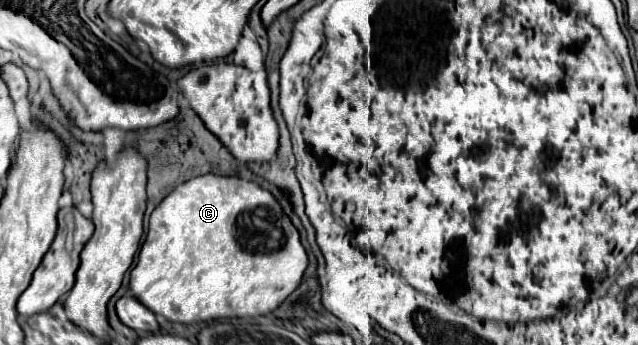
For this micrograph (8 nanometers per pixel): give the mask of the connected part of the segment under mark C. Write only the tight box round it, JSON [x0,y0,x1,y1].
[130,174,308,322]

